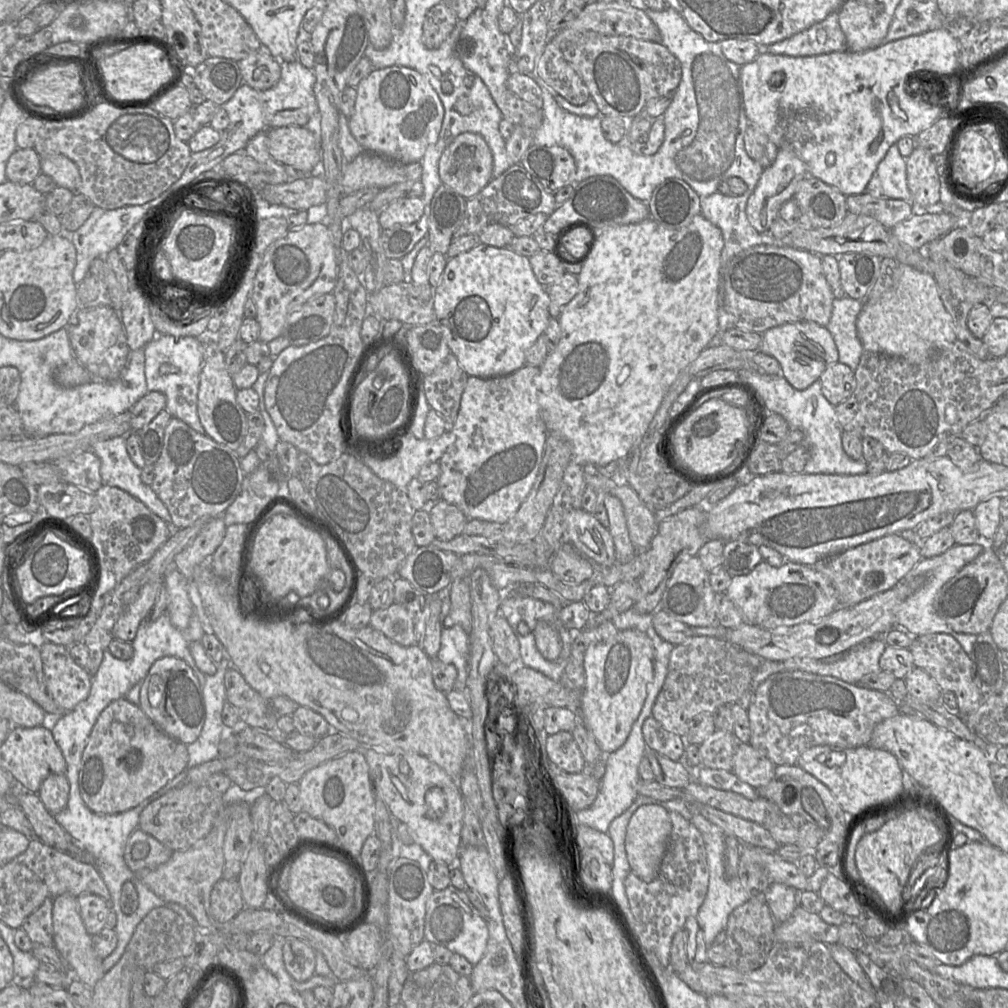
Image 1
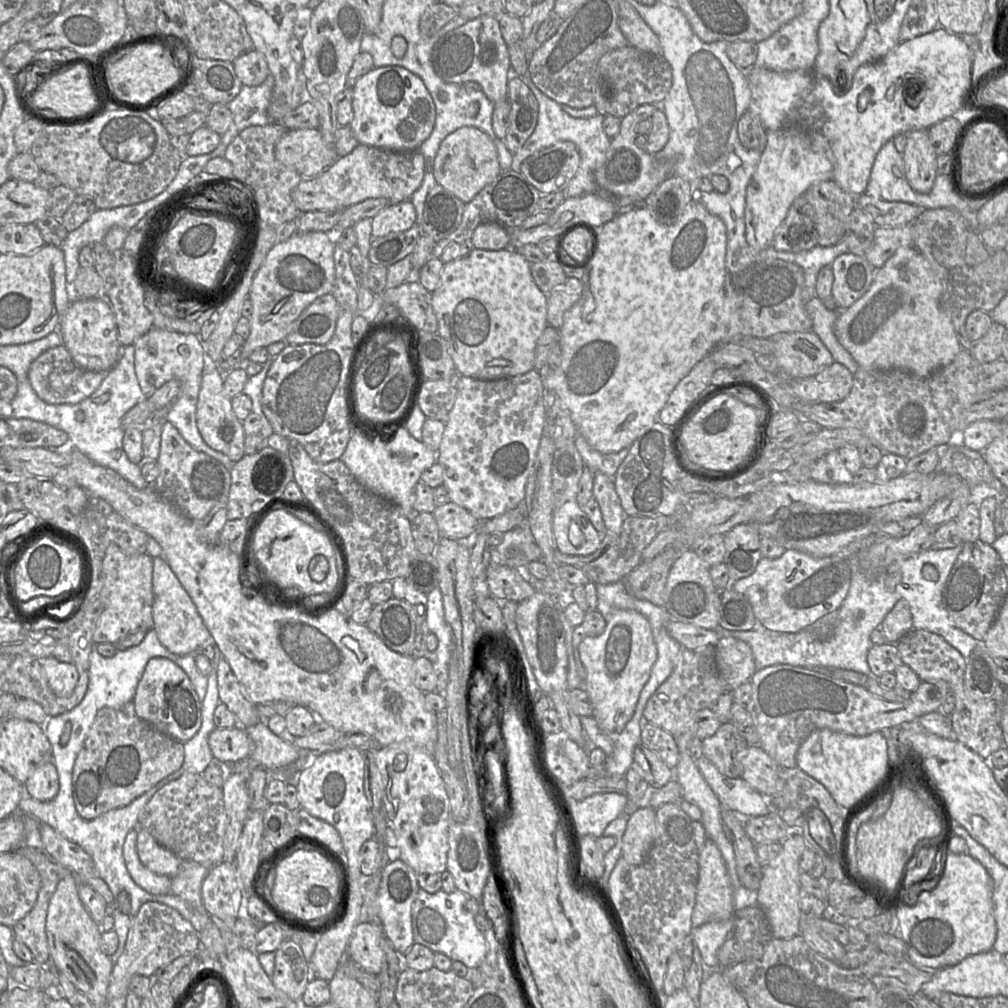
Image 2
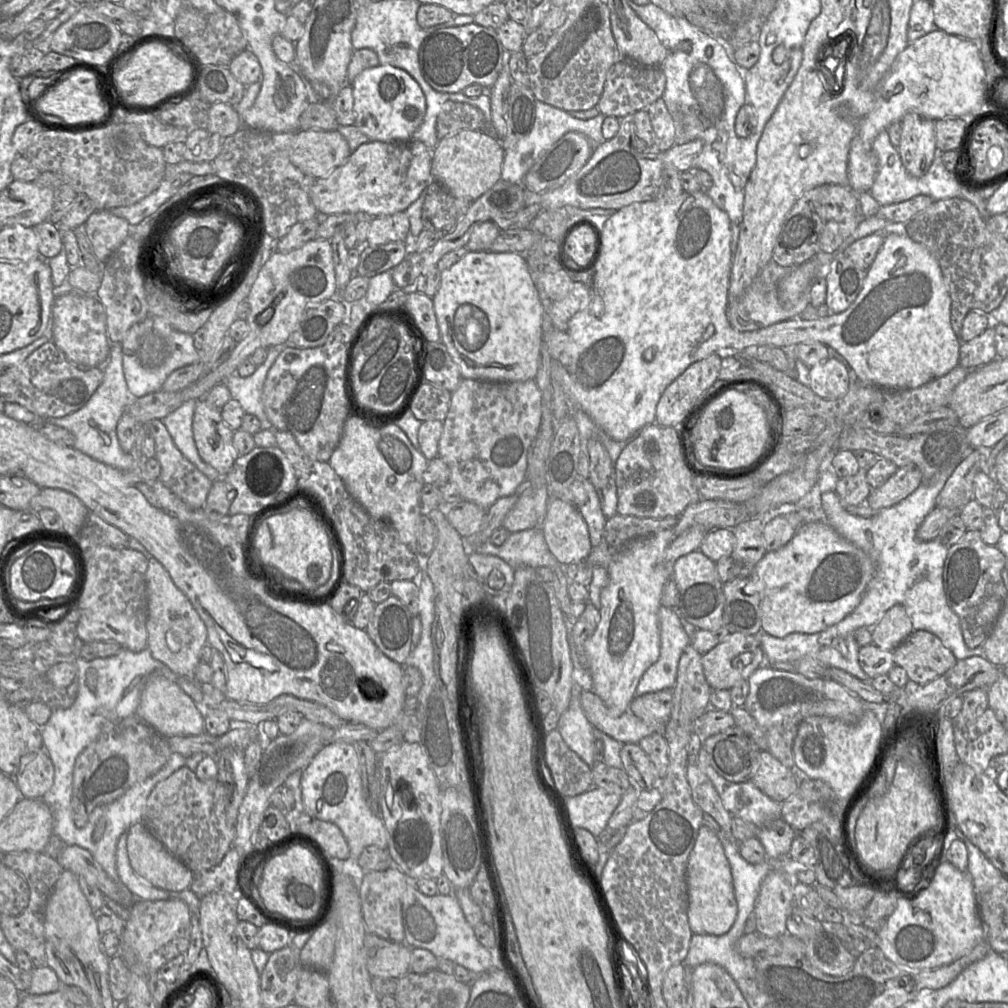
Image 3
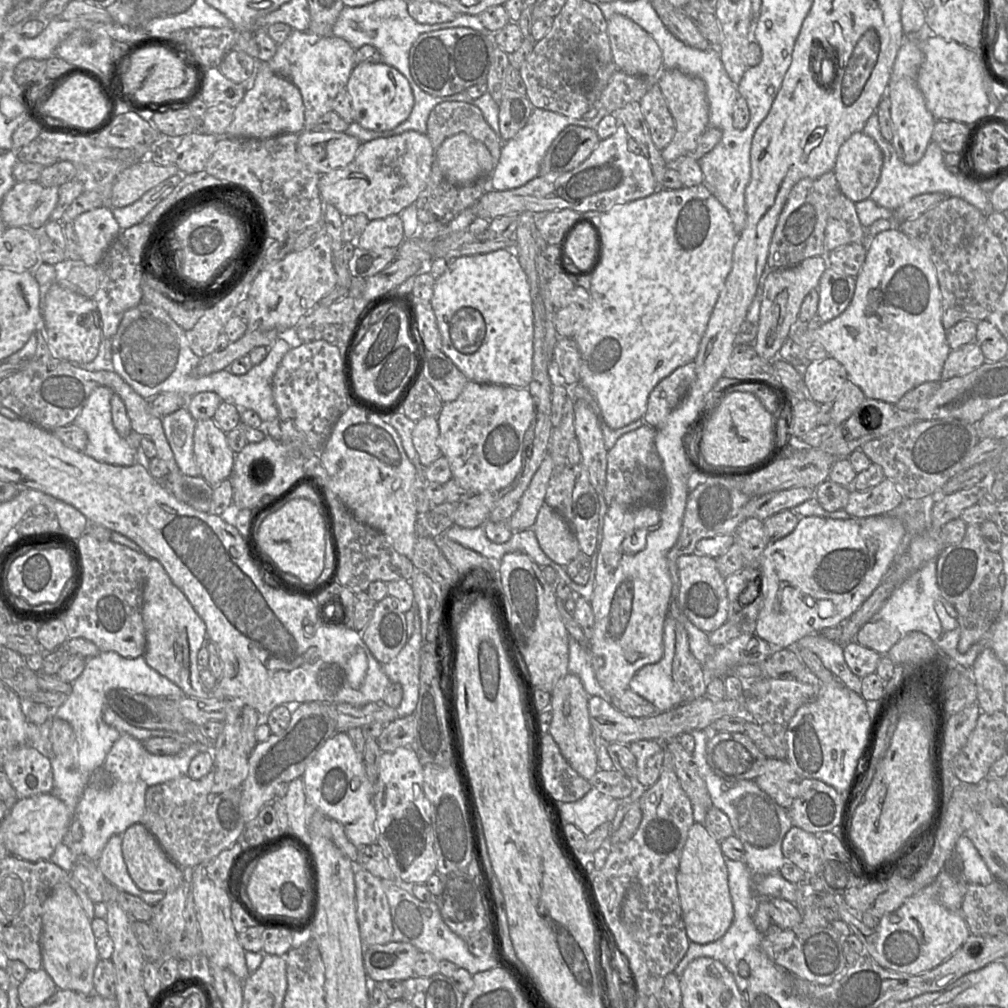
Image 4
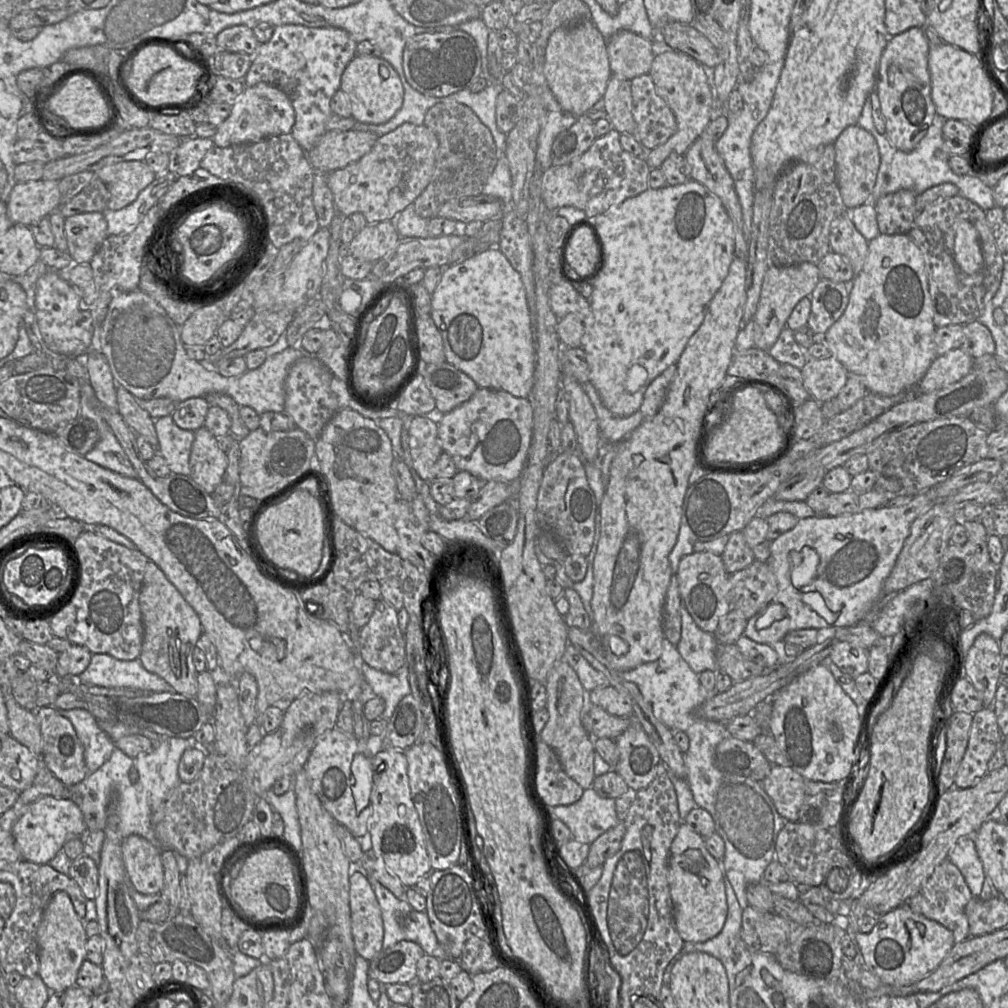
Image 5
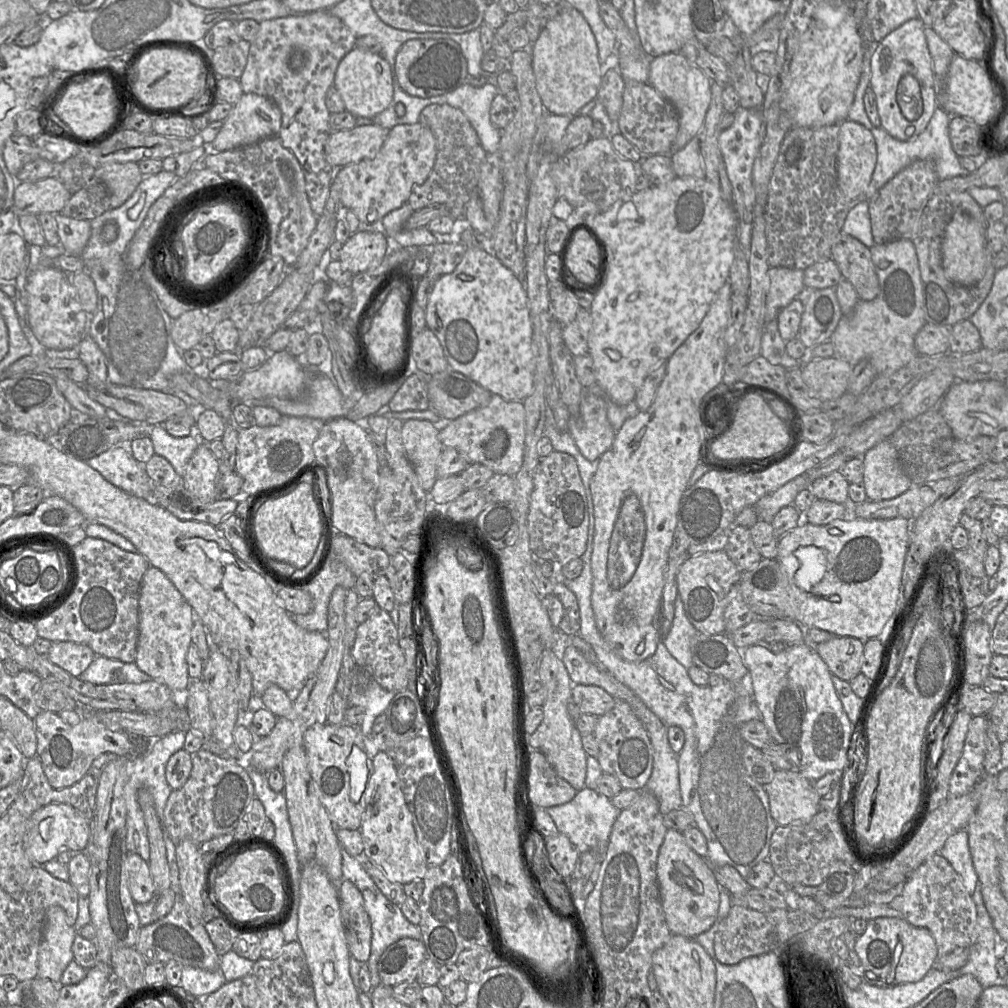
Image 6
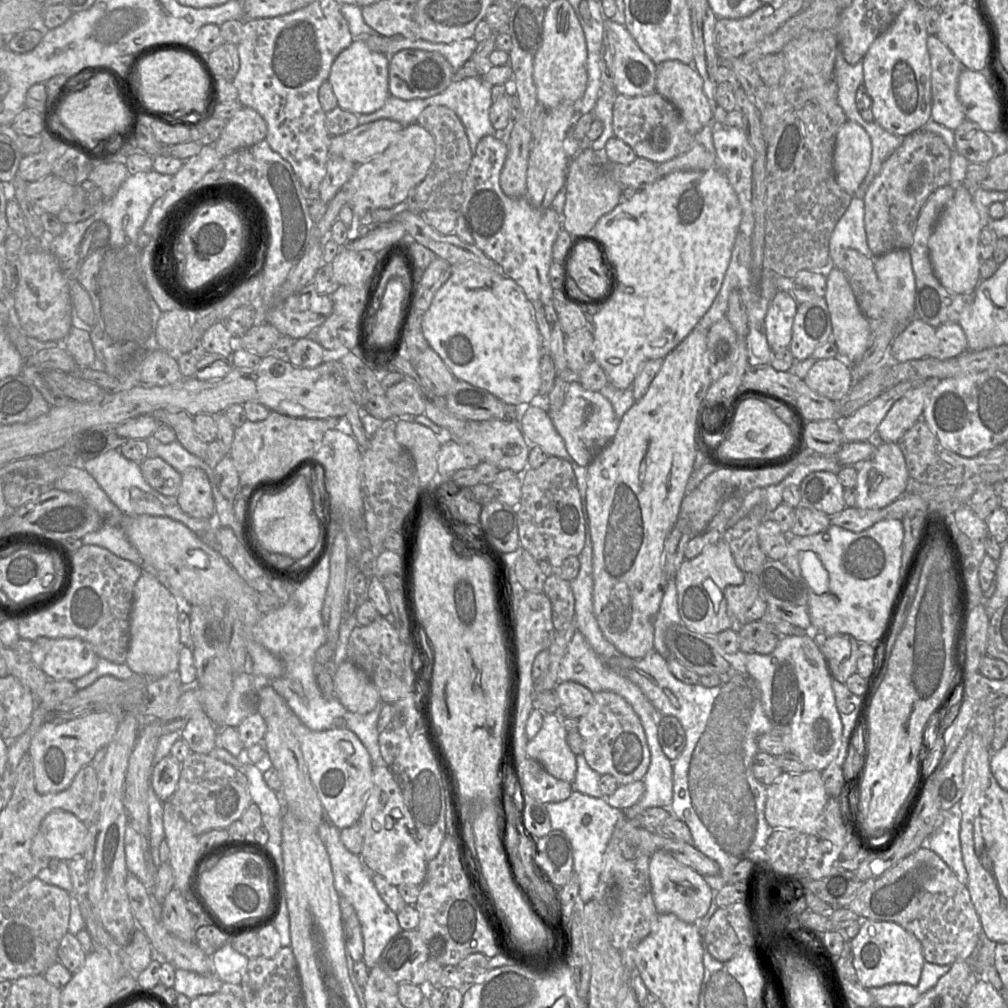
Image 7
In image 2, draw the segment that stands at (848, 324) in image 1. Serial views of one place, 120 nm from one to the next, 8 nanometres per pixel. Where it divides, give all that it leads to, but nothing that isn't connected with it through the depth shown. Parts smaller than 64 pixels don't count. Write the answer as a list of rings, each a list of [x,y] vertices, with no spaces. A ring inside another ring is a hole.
[[[818,297],[806,304],[806,312],[812,320],[811,330],[818,335],[833,356],[834,361],[843,364],[854,375],[859,365],[851,354],[839,343],[834,333],[834,324],[838,313],[828,310]]]

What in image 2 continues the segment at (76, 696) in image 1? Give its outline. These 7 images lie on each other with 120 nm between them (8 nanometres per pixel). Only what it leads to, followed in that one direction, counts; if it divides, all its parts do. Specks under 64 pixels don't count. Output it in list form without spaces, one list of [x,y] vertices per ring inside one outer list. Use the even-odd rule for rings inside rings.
[[[52,656],[39,660],[52,692],[58,697],[70,697],[79,680],[74,663],[59,662]]]

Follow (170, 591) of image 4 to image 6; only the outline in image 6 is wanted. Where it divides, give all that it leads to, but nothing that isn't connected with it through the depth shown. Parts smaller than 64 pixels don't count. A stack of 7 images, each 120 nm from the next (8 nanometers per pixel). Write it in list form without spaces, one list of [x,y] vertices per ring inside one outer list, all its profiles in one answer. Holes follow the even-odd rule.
[[[150,566],[144,574],[139,594],[139,633],[135,663],[137,667],[167,687],[183,695],[191,678],[188,674],[187,651],[192,644],[191,631],[195,612],[173,583],[158,568]]]

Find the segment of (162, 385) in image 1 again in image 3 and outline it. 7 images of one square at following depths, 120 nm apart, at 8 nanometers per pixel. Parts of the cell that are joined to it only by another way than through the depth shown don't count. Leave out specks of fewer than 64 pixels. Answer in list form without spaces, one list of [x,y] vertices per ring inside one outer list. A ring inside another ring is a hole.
[[[149,315],[143,321],[134,324],[126,333],[121,346],[124,377],[134,399],[161,390],[172,372],[200,361],[193,336],[177,331],[159,316]],[[188,400],[162,421],[183,456],[213,482],[222,477],[215,468],[202,460],[193,436],[193,418],[197,401]]]

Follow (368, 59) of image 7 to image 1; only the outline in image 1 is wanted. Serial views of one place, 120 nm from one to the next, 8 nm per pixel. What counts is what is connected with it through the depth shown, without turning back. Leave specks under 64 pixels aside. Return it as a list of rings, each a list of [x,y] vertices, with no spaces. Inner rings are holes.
[[[393,66],[373,69],[360,81],[356,90],[354,111],[348,120],[348,127],[364,151],[401,163],[420,162],[426,149],[438,140],[444,118],[443,104],[429,81],[414,69]]]

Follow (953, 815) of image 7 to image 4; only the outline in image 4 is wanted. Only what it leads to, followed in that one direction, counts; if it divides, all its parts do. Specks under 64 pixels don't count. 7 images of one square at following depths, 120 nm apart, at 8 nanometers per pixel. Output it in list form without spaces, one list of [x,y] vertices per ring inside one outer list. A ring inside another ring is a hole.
[[[962,835],[956,842],[955,852],[963,862],[963,877],[968,884],[988,885],[994,881],[994,876],[973,842]]]

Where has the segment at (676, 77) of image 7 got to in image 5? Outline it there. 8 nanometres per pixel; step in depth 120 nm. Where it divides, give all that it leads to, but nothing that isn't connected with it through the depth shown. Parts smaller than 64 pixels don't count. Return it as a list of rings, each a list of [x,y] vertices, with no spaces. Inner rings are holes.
[[[666,50],[655,55],[648,74],[653,80],[657,94],[666,101],[677,122],[675,133],[665,143],[644,155],[649,167],[654,169],[659,168],[671,154],[684,155],[713,119],[714,84],[707,68],[691,56],[676,50]]]

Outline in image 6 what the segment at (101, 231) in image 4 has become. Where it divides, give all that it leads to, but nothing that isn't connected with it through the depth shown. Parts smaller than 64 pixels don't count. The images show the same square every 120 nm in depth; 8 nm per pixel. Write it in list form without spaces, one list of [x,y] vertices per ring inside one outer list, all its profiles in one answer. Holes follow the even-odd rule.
[[[54,214],[54,218],[57,222],[59,244],[67,254],[81,256],[91,235],[90,222],[69,218],[61,214]]]

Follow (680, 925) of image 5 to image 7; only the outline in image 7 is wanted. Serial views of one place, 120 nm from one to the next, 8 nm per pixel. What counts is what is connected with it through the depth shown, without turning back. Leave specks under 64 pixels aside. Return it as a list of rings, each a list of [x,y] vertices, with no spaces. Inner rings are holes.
[[[658,850],[650,856],[649,878],[658,914],[674,914],[684,922],[698,923],[707,913],[714,891],[701,874],[677,861],[667,851]]]

